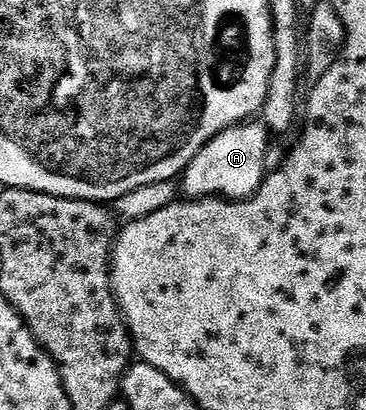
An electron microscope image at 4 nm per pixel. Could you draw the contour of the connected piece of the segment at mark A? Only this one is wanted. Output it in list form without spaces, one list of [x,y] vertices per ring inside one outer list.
[[[251,119],[241,125],[233,125],[220,135],[216,135],[188,163],[188,167],[180,174],[180,193],[183,198],[197,199],[200,197],[220,197],[227,201],[245,201],[251,197],[263,181],[266,180],[268,166],[266,156],[270,153],[272,134],[261,120]]]

